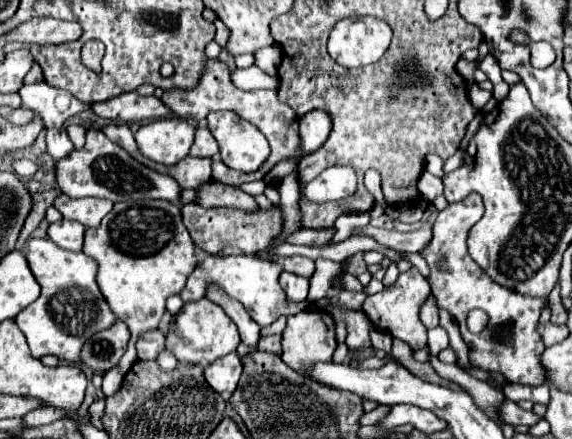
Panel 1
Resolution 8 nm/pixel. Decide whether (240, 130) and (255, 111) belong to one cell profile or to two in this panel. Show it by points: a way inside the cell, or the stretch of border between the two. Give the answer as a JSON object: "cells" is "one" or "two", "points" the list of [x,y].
{"cells":"two","points":[[222,110],[232,111],[241,119],[252,123],[258,130],[261,130],[267,141]]}

